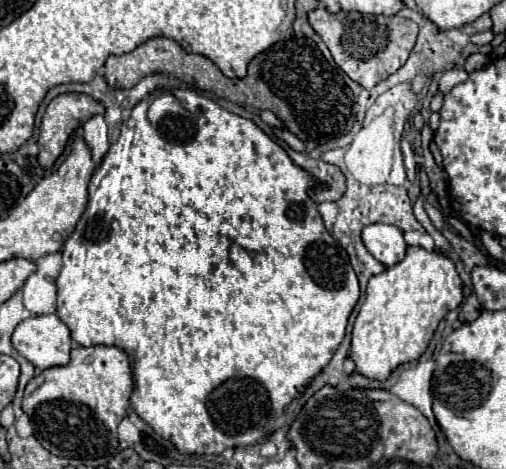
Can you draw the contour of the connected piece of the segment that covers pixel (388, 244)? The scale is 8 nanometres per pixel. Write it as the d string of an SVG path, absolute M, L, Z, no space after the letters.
M369 224L361 232L361 240L365 248L385 266L393 266L403 260L407 244L403 240L403 232L391 224Z

